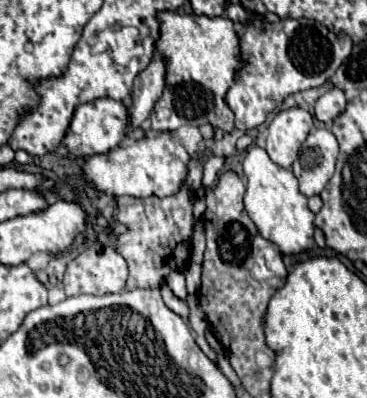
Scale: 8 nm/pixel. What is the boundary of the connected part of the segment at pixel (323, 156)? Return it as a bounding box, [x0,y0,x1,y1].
[294,129,338,197]

